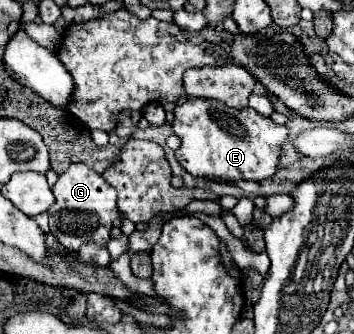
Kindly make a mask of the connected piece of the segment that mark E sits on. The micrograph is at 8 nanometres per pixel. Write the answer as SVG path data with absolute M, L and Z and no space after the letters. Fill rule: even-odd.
M188 97L188 101L180 103L174 109L174 121L170 123L172 133L180 137L180 149L176 151L176 161L194 177L208 177L214 175L218 179L248 179L248 181L262 181L276 173L278 157L280 157L280 143L288 137L286 125L276 125L272 119L258 115L254 109L234 109L214 99L198 99Z

